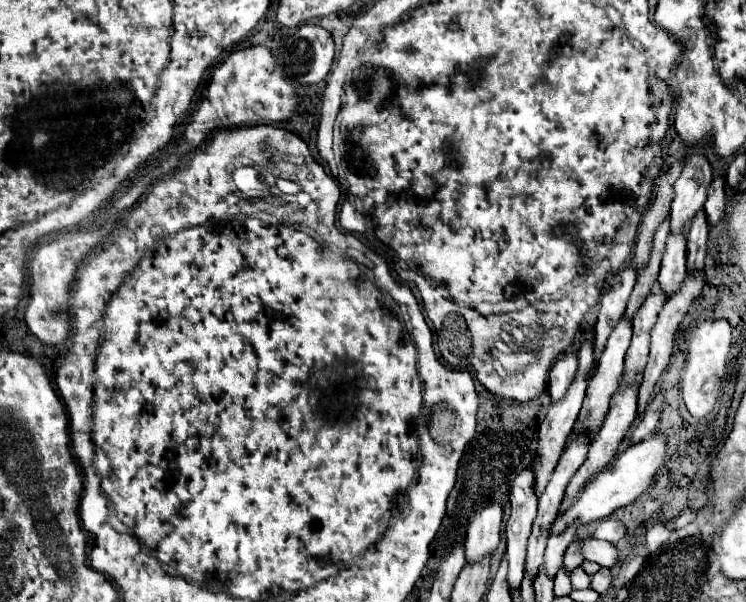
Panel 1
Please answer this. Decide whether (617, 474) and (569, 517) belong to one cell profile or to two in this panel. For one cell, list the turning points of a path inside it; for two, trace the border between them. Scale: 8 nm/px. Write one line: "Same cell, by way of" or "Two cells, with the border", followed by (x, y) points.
Same cell, by way of (594, 501)

